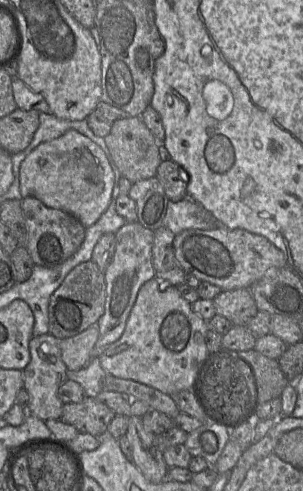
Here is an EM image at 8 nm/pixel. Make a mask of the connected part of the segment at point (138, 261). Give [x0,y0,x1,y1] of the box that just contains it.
[91,222,155,359]

